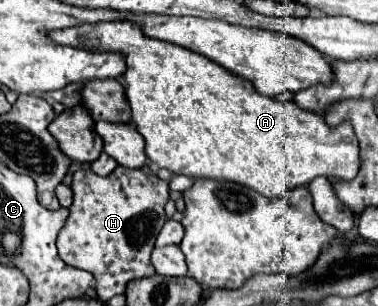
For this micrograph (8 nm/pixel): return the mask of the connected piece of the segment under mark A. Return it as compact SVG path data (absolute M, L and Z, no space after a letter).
M111 21L111 23L105 23L105 29L95 29L97 35L83 35L83 41L79 37L79 31L81 27L71 27L71 29L63 29L63 31L55 31L51 33L53 41L57 43L63 43L63 45L73 45L73 47L83 47L83 49L97 49L97 51L119 51L125 55L125 61L127 61L127 71L123 75L123 81L125 81L125 93L127 93L127 99L131 103L131 109L133 109L133 125L137 127L137 131L145 137L145 153L149 157L149 161L157 163L159 167L163 169L169 169L171 173L181 173L181 175L187 175L187 177L211 177L211 179L225 179L225 181L235 181L235 183L241 183L249 189L255 189L257 193L265 195L265 197L281 197L285 195L287 191L295 189L295 187L305 187L309 185L315 177L327 177L329 183L335 181L351 181L359 167L361 167L361 155L359 155L359 141L351 129L351 123L349 121L343 121L341 125L337 127L329 127L325 123L325 119L313 111L303 111L299 109L293 101L291 103L281 103L277 101L275 97L265 97L261 93L257 93L249 81L237 77L237 75L231 75L227 69L223 69L221 65L209 61L207 57L199 55L199 53L193 53L193 51L187 51L179 45L173 45L173 43L167 43L167 41L157 41L157 39L147 39L143 33L141 33L141 27L137 23L131 23L131 21Z

